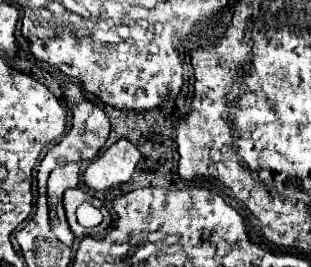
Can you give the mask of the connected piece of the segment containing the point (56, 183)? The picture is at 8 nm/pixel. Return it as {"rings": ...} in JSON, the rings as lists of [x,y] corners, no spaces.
{"rings":[[[67,163],[57,167],[47,181],[47,197],[49,197],[49,219],[51,227],[61,243],[67,247],[73,245],[75,237],[67,225],[65,211],[63,211],[63,191],[69,187],[79,185],[79,165],[77,163]]]}

